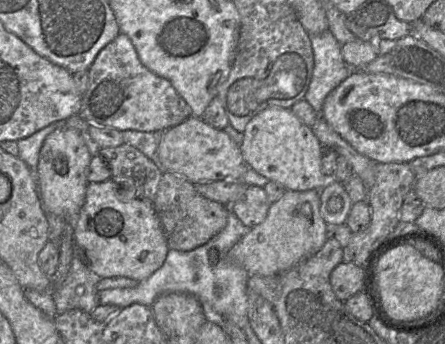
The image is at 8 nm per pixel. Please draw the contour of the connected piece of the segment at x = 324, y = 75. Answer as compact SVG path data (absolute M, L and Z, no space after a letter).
M329 29L318 35L309 35L309 38L314 54L314 68L304 98L321 114L327 95L356 69L345 63L341 52L342 45Z

